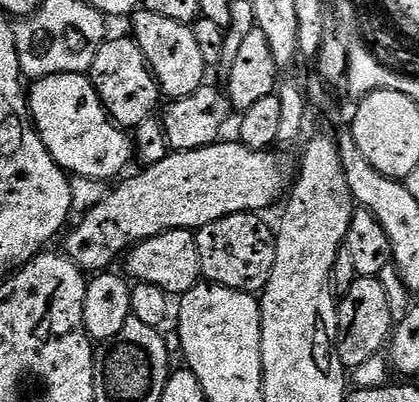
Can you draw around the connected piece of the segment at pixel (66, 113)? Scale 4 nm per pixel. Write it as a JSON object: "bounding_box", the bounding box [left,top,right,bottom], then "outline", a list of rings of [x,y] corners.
{"bounding_box":[27,72,134,182],"outline":[[[85,72],[46,74],[42,80],[34,80],[28,85],[27,95],[31,123],[41,135],[43,146],[47,146],[51,158],[66,173],[113,182],[129,163],[134,163],[132,139],[110,118]]]}

